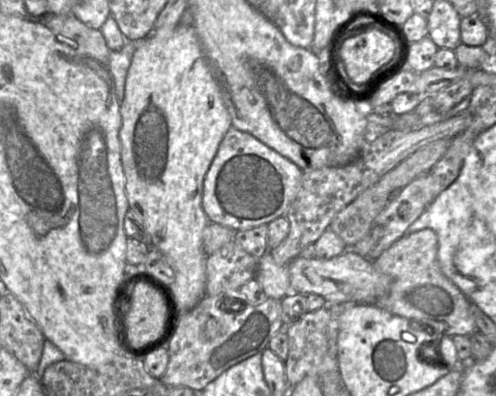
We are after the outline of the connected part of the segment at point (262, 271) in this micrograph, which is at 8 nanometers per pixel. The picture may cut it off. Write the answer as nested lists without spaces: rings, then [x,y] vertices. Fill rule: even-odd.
[[[269,251],[258,260],[255,279],[268,298],[281,300],[291,293],[287,265],[278,265]]]

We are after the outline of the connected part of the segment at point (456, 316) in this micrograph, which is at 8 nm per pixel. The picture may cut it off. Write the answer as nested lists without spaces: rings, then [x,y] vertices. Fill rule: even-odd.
[[[429,228],[406,234],[396,240],[375,259],[373,264],[391,277],[391,286],[378,306],[415,324],[431,329],[438,335],[471,336],[478,331],[470,301],[442,272],[438,261],[438,238]]]

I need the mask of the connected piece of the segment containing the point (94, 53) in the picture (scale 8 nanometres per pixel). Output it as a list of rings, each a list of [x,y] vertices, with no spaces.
[[[50,14],[44,21],[38,23],[51,30],[61,43],[108,67],[110,49],[99,29],[87,26],[72,14]]]

